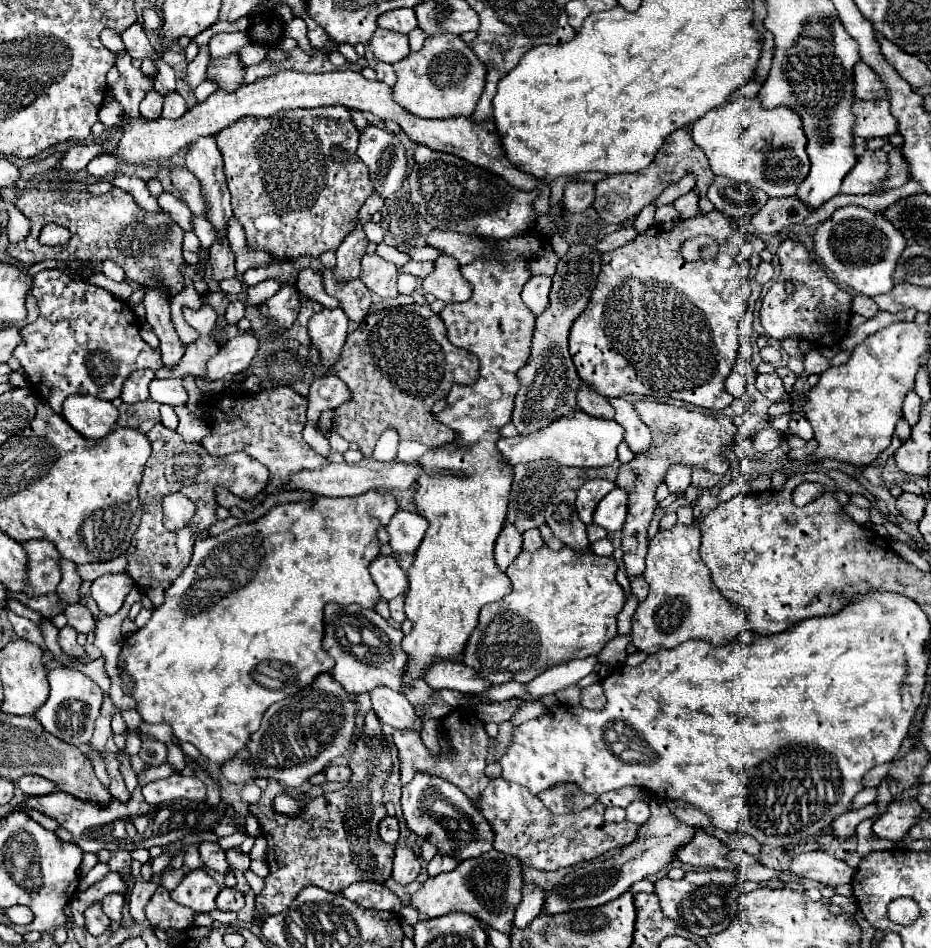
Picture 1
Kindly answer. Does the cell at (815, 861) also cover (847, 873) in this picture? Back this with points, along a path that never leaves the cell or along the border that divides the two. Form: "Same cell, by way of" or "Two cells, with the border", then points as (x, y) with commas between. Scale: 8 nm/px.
Same cell, by way of (838, 875)

